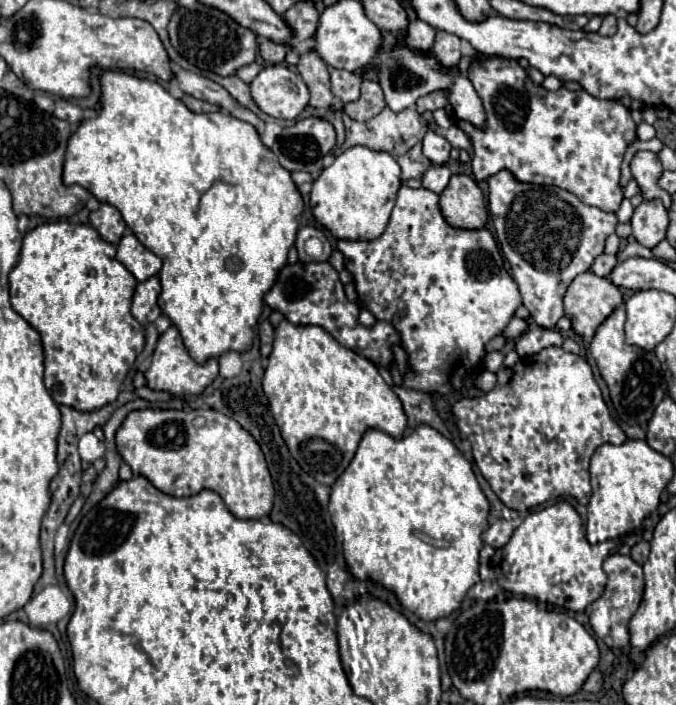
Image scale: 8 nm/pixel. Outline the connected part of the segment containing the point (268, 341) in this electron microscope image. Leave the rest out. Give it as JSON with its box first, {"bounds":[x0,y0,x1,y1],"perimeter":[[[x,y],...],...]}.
{"bounds":[259,320,273,358],"perimeter":[[[265,320],[259,324],[259,340],[261,340],[261,356],[267,358],[271,354],[271,344],[273,344],[273,326]]]}

